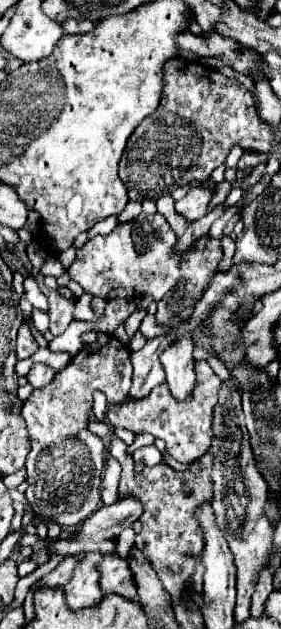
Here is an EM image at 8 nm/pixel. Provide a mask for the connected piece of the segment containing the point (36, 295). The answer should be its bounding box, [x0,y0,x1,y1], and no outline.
[23,274,47,312]

